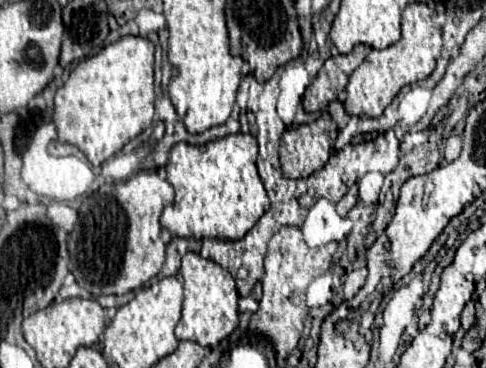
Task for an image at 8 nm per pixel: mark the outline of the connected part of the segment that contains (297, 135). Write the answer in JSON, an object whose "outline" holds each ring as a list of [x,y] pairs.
{"outline":[[[323,113],[313,123],[287,127],[285,133],[281,135],[281,147],[279,147],[279,161],[281,161],[283,175],[287,179],[297,179],[297,177],[309,177],[317,169],[321,169],[327,163],[329,155],[331,155],[335,137],[337,137],[337,127],[335,127],[333,119],[327,113]]]}

